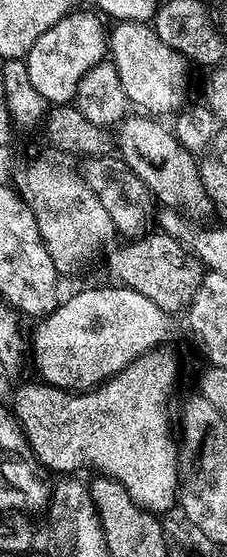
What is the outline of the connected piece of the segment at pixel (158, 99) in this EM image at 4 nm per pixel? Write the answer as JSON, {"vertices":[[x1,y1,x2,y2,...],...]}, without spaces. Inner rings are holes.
{"vertices":[[144,21,114,24,107,37,107,53,115,71,119,71,119,83,123,83,125,99,130,106,138,105,141,108,138,110,149,115,161,115,157,113,172,114,186,104,190,62,179,55,179,51,171,51,171,47,159,39,152,24]]}

